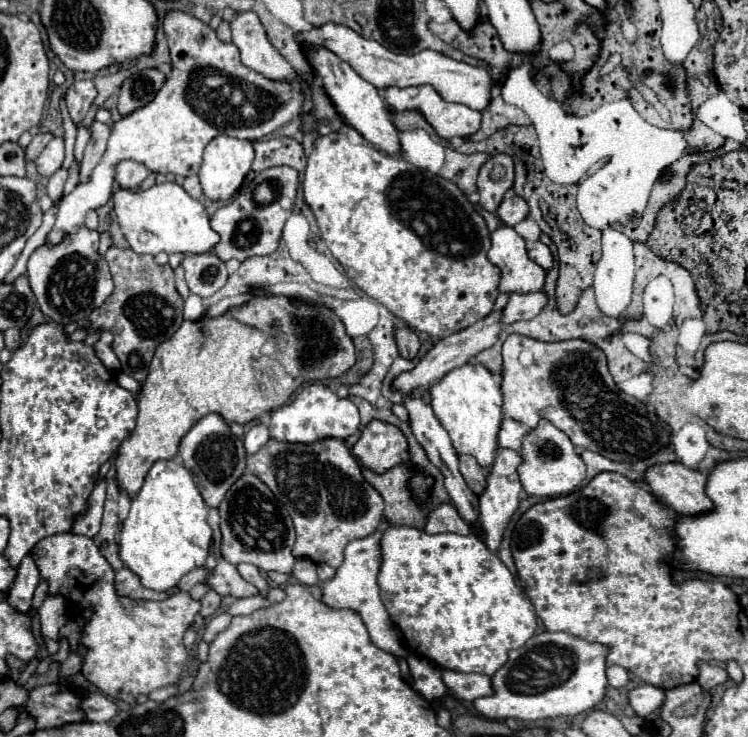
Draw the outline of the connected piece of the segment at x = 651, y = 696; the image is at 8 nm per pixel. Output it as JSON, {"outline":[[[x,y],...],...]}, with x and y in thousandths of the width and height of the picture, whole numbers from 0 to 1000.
{"outline":[[[860,928],[860,931],[841,936],[838,947],[841,947],[841,955],[854,974],[865,974],[873,966],[878,966],[889,950],[886,936],[878,931],[870,931],[870,928]]]}

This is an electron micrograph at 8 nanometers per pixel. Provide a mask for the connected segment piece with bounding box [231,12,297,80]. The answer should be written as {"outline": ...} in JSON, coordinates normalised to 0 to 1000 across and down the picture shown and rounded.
{"outline":[[[320,16],[309,30],[309,43],[311,60],[320,65],[322,84],[330,92],[368,109],[397,106],[389,87],[376,79],[376,73],[370,73],[370,65],[360,57],[341,16]]]}

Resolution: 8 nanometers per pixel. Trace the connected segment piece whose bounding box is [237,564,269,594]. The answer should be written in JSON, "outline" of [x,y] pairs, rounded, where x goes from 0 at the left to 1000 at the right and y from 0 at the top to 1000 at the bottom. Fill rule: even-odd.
{"outline":[[[320,765],[320,768],[317,768],[317,776],[322,779],[322,784],[328,784],[328,787],[336,790],[338,795],[344,795],[349,806],[357,806],[357,798],[360,798],[360,795],[357,795],[357,787],[352,784],[352,779],[346,776],[344,768],[338,768],[338,765]]]}

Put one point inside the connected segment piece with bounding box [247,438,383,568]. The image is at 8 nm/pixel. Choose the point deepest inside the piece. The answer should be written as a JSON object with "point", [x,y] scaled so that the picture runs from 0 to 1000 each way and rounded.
{"point":[410,650]}

